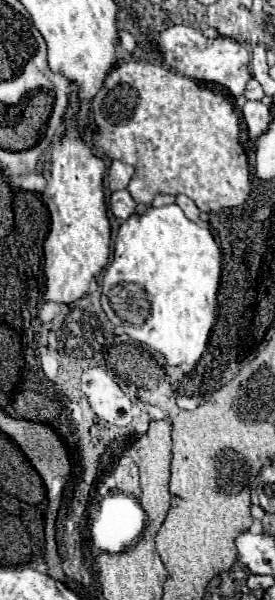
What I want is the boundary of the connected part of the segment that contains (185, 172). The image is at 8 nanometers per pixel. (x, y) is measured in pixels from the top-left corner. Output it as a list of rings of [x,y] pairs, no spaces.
[[[131,60],[111,70],[103,88],[93,98],[91,116],[99,128],[93,136],[95,146],[109,158],[135,166],[135,174],[129,182],[129,192],[135,202],[151,204],[157,194],[185,194],[201,212],[217,212],[221,208],[241,206],[247,200],[251,182],[247,156],[239,144],[239,118],[221,94],[179,72],[143,60]]]

